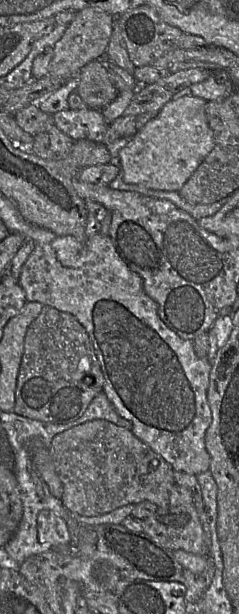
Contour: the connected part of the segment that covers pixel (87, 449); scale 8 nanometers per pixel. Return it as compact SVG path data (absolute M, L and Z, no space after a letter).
M103 419L90 420L57 434L51 447L63 486L61 500L71 514L100 517L144 501L157 507L170 505L170 492L176 484L172 466L129 429Z

